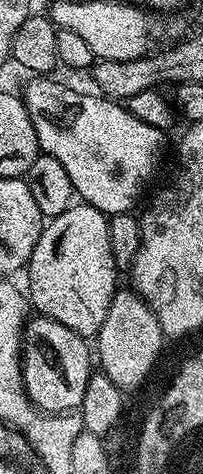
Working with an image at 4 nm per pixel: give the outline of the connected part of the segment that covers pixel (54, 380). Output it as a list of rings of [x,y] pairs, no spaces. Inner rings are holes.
[[[34,314],[26,322],[21,336],[21,376],[25,382],[25,392],[28,393],[30,401],[37,406],[40,411],[50,413],[73,413],[78,410],[83,401],[83,393],[87,389],[87,381],[91,374],[89,359],[91,363],[91,347],[87,344],[86,336],[75,333],[67,329],[67,325],[59,325],[46,315]]]

